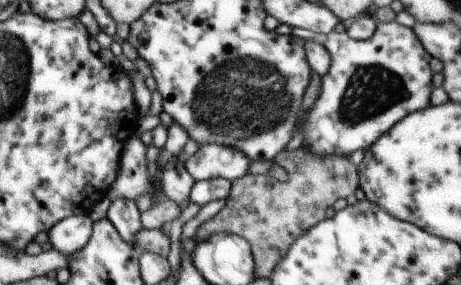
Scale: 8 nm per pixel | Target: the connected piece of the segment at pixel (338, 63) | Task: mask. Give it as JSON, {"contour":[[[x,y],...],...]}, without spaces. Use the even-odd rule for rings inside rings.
{"contour":[[[376,22],[374,33],[364,41],[354,41],[345,32],[332,31],[328,34],[314,33],[305,29],[291,28],[293,37],[304,42],[322,45],[330,55],[331,67],[325,76],[320,77],[321,92],[314,105],[310,107],[303,129],[303,145],[306,149],[323,154],[350,155],[353,151],[371,148],[384,133],[389,132],[397,123],[410,113],[428,108],[430,97],[430,59],[431,55],[423,49],[412,29],[398,22]]]}

